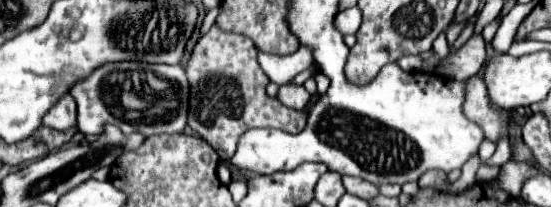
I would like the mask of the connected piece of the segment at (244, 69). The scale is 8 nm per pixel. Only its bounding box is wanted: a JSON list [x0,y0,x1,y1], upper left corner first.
[185,24,305,162]

